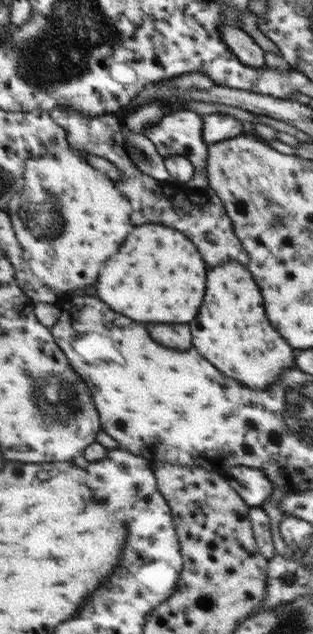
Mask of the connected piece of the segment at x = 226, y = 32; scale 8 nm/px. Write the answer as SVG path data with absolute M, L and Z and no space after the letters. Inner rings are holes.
M224 24L220 32L221 38L228 44L230 51L233 51L233 54L243 64L256 69L266 68L263 57L264 51L242 28Z

